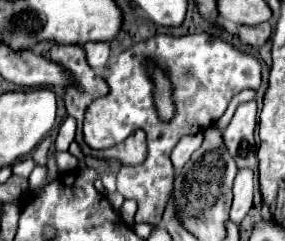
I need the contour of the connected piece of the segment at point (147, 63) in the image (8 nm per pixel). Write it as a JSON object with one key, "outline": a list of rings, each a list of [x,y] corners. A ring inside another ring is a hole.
{"outline":[[[191,33],[181,37],[155,35],[123,51],[109,65],[107,83],[111,89],[109,95],[95,99],[85,113],[85,143],[91,149],[109,149],[125,141],[137,129],[147,133],[147,159],[141,165],[119,169],[117,191],[125,199],[137,201],[135,223],[159,225],[171,195],[171,181],[175,177],[175,169],[169,161],[171,149],[183,135],[195,135],[209,129],[225,113],[233,95],[243,89],[259,89],[261,63],[253,55],[241,53],[229,43],[223,43],[207,33]],[[155,67],[163,69],[173,85],[171,99],[175,105],[175,115],[171,121],[163,121],[157,113],[153,83]]]}

